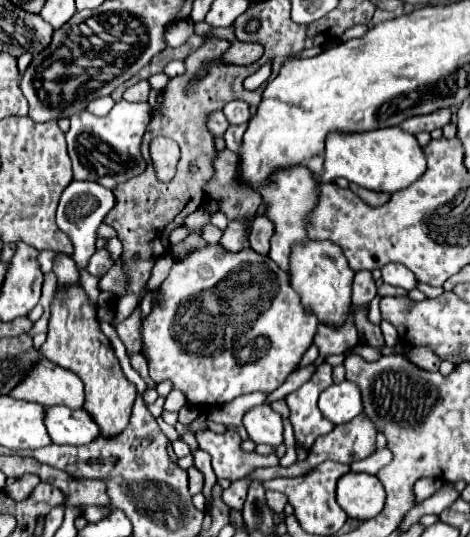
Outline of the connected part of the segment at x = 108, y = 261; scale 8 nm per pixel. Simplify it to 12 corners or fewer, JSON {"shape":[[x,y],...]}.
{"shape":[[96,249],[88,261],[88,271],[102,277],[112,267],[110,253]]}

